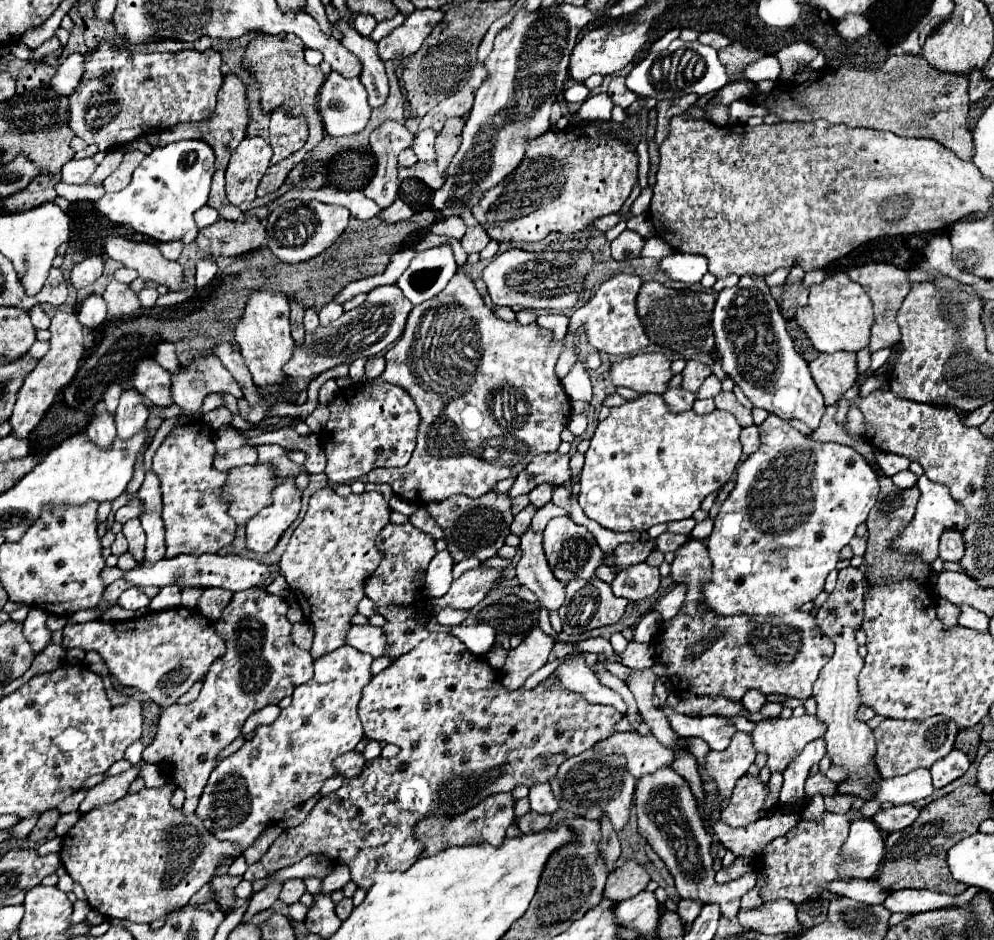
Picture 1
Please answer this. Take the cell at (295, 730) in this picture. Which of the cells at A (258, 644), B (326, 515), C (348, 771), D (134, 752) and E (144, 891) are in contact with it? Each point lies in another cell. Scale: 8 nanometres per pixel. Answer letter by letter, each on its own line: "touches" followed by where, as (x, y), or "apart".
A: touches (204, 786)
B: touches (330, 651)
C: touches (336, 758)
D: apart
E: touches (215, 835)

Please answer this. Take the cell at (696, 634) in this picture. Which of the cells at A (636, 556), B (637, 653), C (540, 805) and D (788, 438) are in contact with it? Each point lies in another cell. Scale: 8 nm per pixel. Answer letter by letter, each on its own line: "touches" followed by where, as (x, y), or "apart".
A: apart
B: touches (655, 651)
C: apart
D: touches (736, 614)

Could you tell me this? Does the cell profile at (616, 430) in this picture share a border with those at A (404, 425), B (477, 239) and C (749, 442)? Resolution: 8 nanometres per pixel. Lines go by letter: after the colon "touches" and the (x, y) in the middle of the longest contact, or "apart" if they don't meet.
A: apart
B: apart
C: touches (740, 440)

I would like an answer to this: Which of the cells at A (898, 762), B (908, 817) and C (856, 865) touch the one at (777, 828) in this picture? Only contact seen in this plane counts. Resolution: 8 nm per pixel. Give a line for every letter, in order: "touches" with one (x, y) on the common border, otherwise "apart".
A: apart
B: apart
C: apart

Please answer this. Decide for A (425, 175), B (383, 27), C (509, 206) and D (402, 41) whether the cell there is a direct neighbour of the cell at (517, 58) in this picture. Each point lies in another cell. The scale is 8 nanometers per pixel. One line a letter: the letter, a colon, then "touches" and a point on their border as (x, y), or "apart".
A: touches (442, 184)
B: apart
C: touches (513, 169)
D: apart

